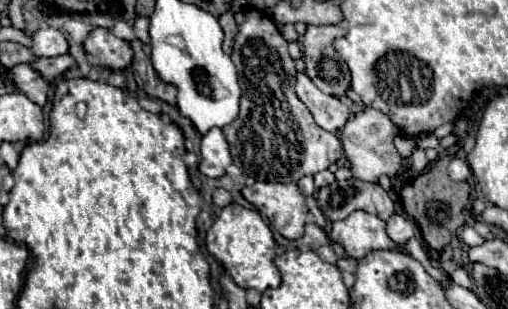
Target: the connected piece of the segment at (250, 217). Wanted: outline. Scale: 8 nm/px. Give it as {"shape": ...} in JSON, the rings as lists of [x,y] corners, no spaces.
{"shape":[[[239,204],[225,206],[207,234],[207,250],[223,264],[227,274],[241,288],[255,288],[263,292],[267,288],[277,288],[281,284],[281,274],[273,264],[275,258],[273,232],[263,222],[257,210],[249,210]]]}

